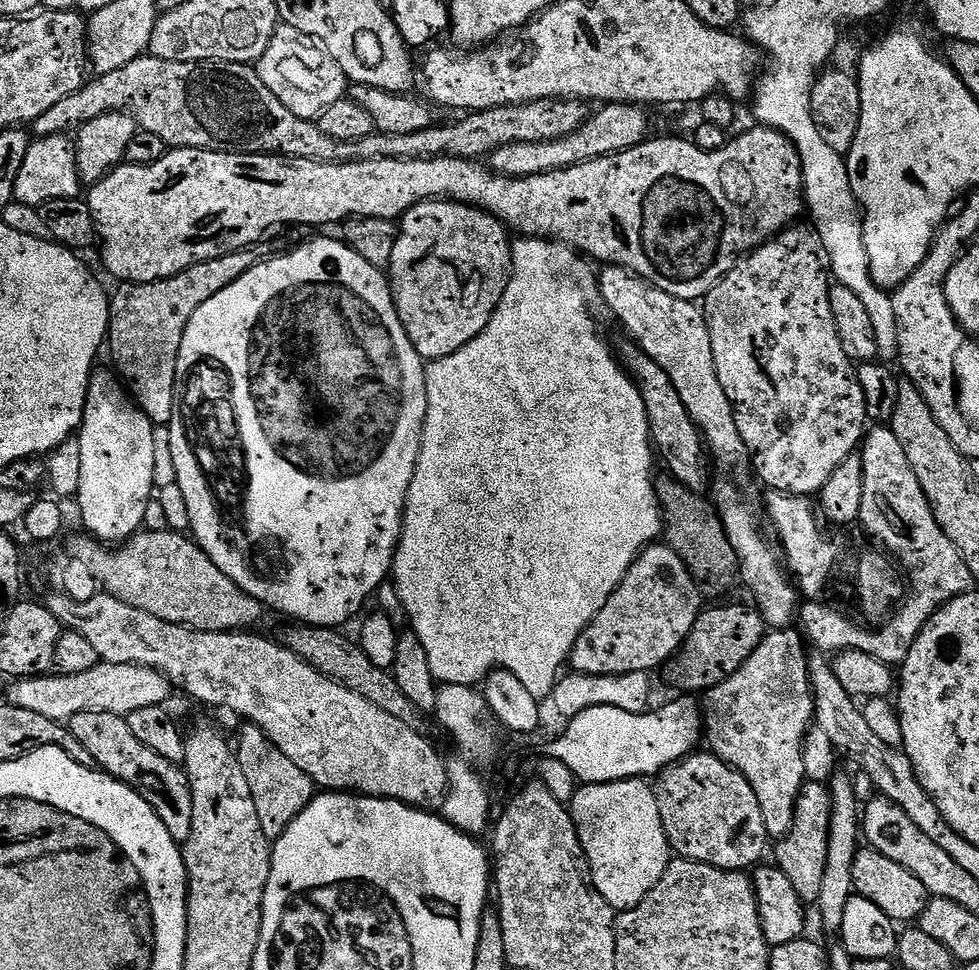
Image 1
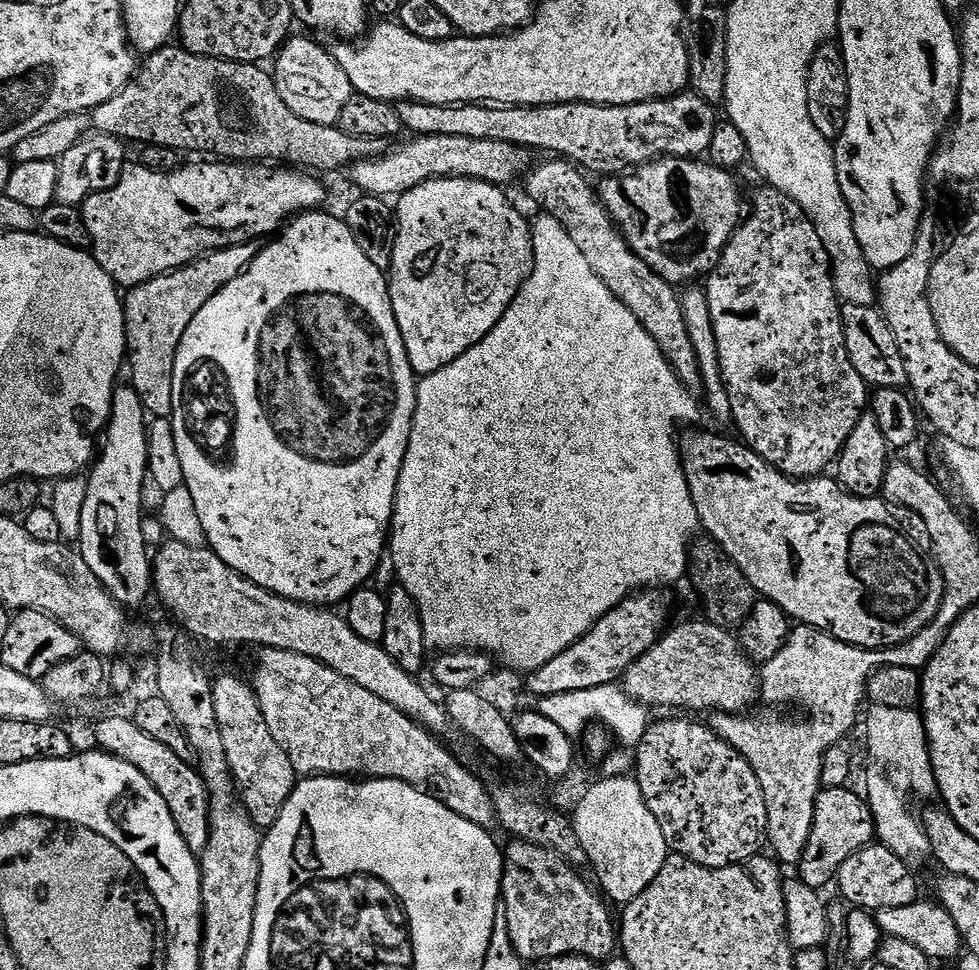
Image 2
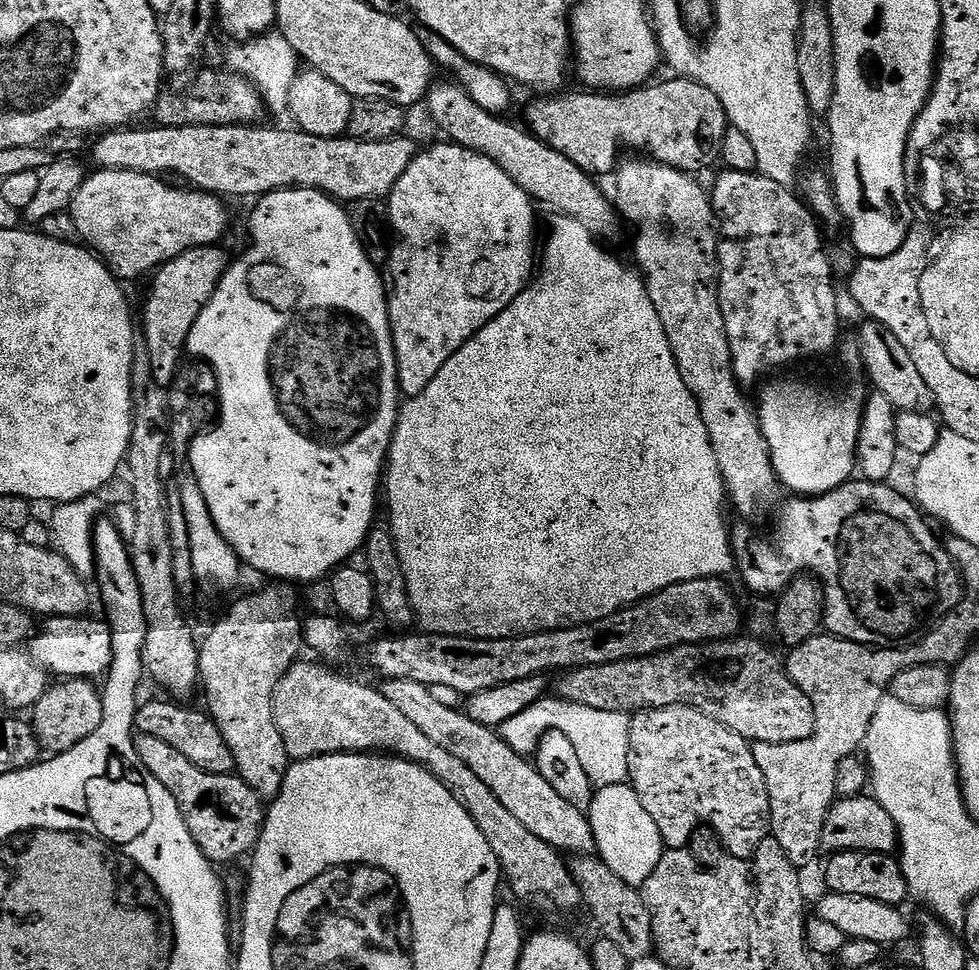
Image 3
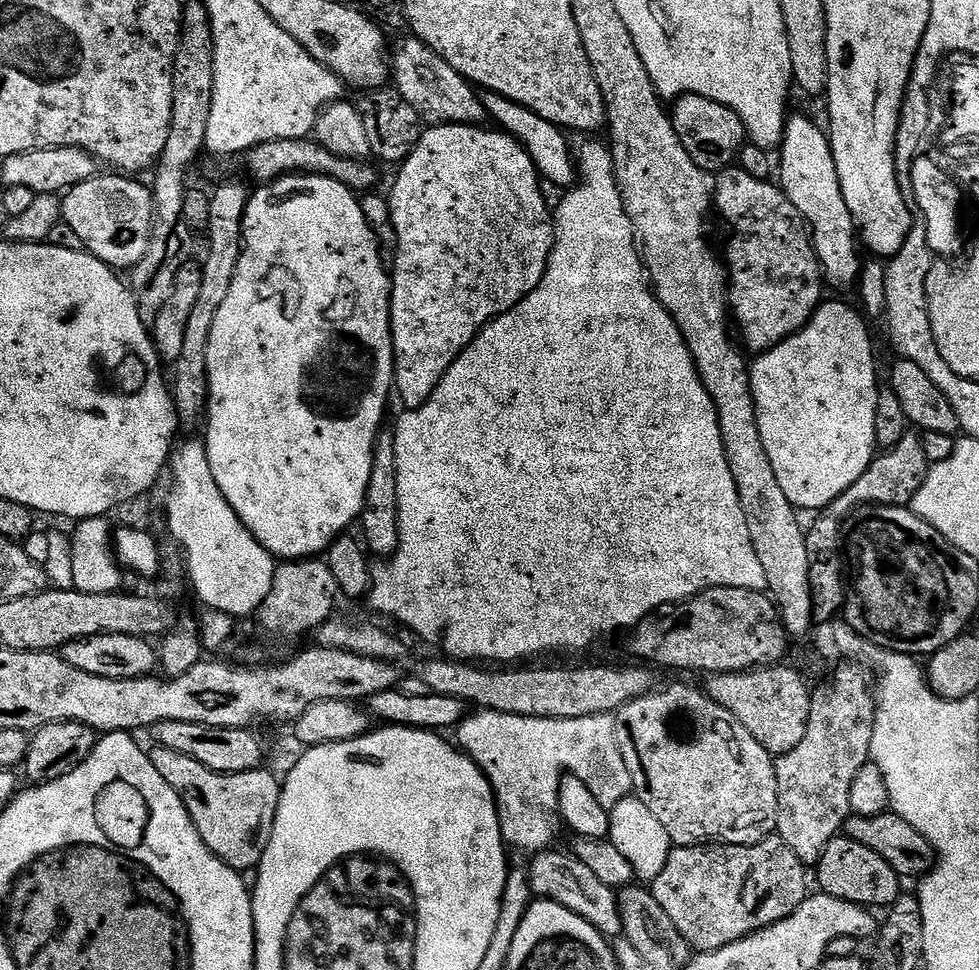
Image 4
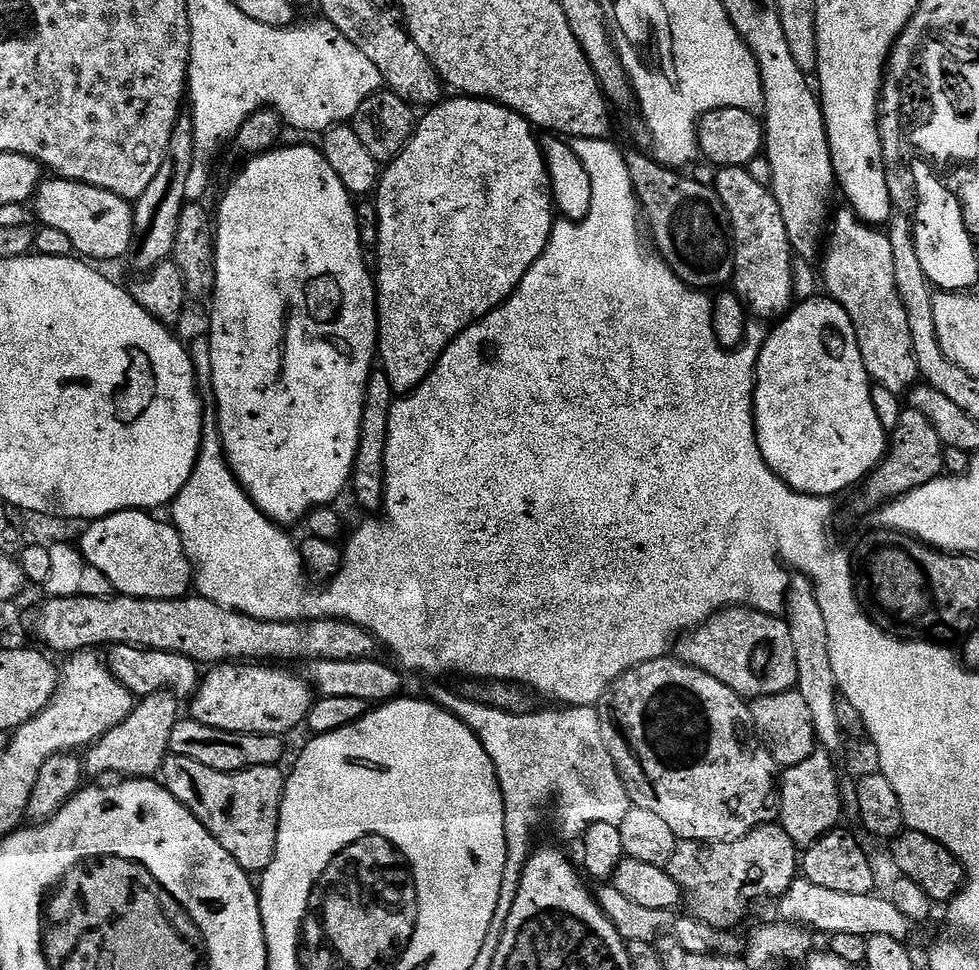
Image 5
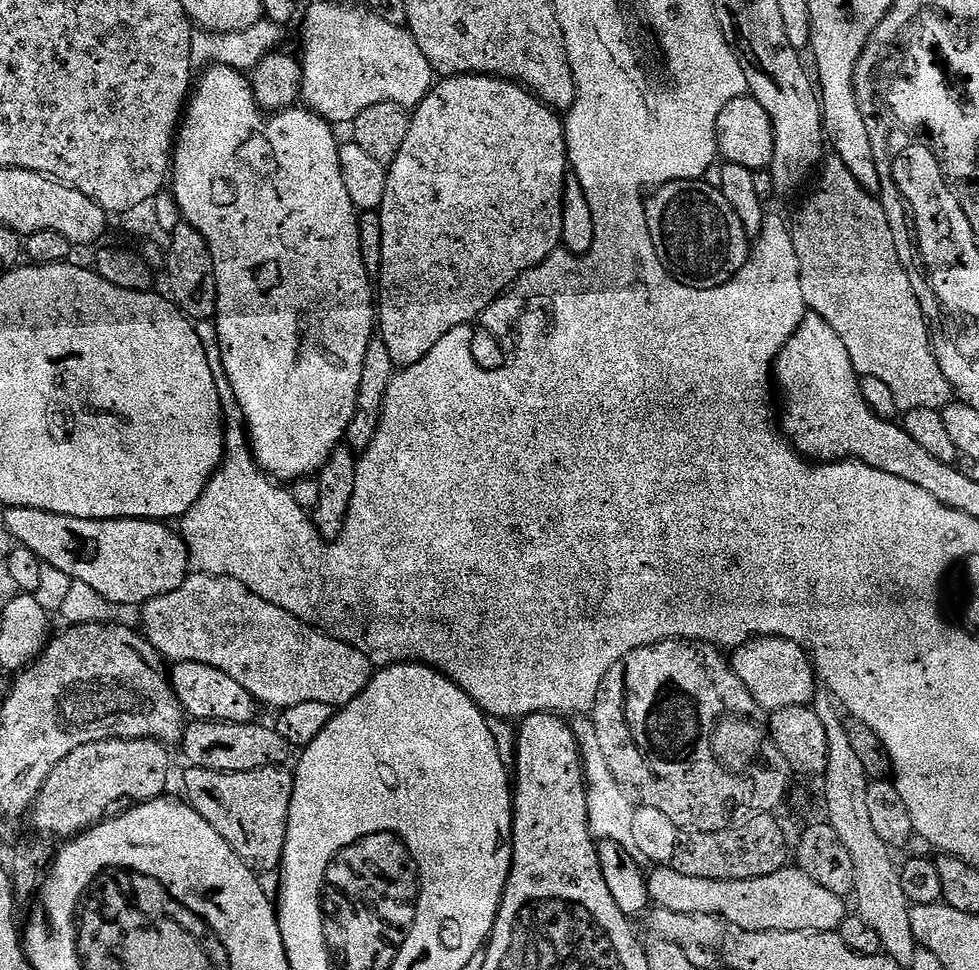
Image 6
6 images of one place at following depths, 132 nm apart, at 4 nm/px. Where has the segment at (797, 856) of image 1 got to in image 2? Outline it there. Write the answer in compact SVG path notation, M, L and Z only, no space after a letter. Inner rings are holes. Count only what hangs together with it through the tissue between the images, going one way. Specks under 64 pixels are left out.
M851 787L821 788L818 798L814 802L814 826L810 830L810 838L806 842L806 850L802 854L798 865L798 879L806 882L806 886L817 890L824 890L827 884L831 885L836 878L836 871L858 850L868 847L876 840L876 823L867 799L856 792L851 792Z

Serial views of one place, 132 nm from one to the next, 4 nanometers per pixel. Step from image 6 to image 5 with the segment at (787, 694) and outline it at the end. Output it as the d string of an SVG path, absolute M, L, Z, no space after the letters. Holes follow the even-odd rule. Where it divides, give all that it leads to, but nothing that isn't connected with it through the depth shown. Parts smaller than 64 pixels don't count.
M725 608L716 612L705 624L675 641L674 656L710 674L710 678L718 678L718 682L745 698L790 692L798 682L798 657L794 654L787 619L753 608Z

